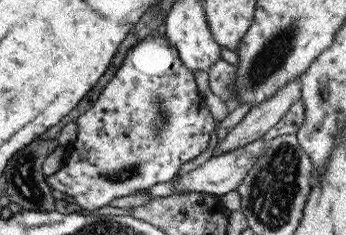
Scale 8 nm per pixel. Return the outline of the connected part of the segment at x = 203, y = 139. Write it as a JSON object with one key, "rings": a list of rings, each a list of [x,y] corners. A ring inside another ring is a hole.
{"rings":[[[148,32],[128,51],[123,65],[101,91],[94,106],[75,121],[78,135],[75,141],[65,146],[66,162],[45,181],[51,190],[66,194],[78,206],[91,211],[110,204],[115,198],[171,181],[178,175],[182,164],[208,148],[216,128],[214,118],[198,92],[195,77],[182,64],[177,48],[167,38]]]}

